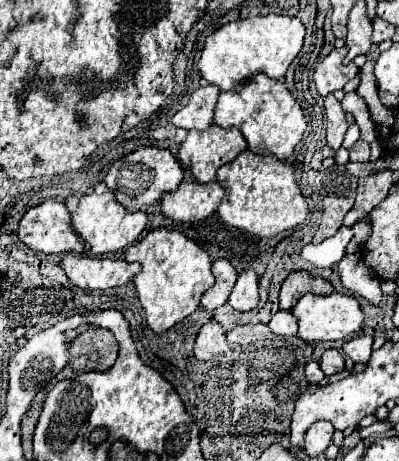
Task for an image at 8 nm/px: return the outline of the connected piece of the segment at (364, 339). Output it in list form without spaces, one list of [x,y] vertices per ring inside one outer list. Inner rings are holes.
[[[370,334],[354,336],[352,340],[348,340],[348,342],[342,346],[342,350],[344,350],[344,354],[350,356],[354,362],[368,362],[370,352],[372,352],[372,336],[370,336]]]

